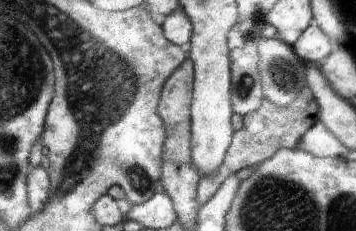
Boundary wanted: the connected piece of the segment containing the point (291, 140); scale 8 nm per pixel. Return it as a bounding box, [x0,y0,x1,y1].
[197,86,320,204]

